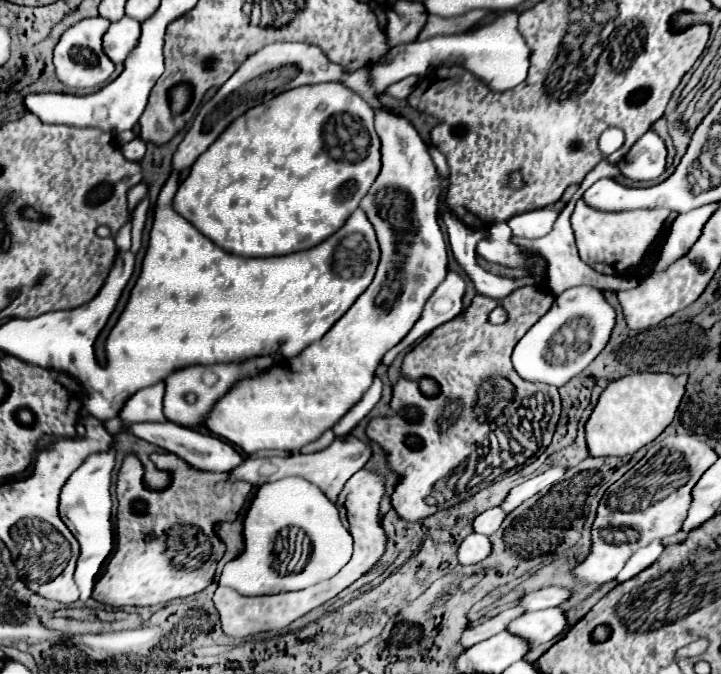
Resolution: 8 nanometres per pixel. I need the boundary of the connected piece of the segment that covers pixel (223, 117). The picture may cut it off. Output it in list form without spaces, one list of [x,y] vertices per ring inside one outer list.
[[[276,42],[268,44],[250,58],[246,58],[240,68],[230,76],[228,82],[224,82],[218,92],[200,106],[198,114],[194,116],[194,122],[190,130],[186,132],[184,140],[178,144],[174,158],[172,158],[172,168],[174,170],[184,170],[190,168],[192,162],[224,132],[224,128],[236,120],[240,114],[246,110],[268,102],[270,98],[278,96],[280,92],[298,88],[298,86],[312,86],[320,82],[336,82],[342,86],[348,86],[348,90],[354,90],[374,112],[384,108],[378,98],[376,98],[376,88],[372,84],[372,68],[362,66],[358,70],[344,70],[340,64],[330,62],[324,52],[318,46],[312,44],[300,44],[300,42]]]

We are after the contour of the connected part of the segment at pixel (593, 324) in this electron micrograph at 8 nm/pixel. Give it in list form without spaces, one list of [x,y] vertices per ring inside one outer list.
[[[590,286],[568,288],[554,296],[552,308],[518,340],[512,352],[512,366],[526,382],[542,382],[560,388],[600,354],[614,328],[614,318],[616,312],[600,290]]]

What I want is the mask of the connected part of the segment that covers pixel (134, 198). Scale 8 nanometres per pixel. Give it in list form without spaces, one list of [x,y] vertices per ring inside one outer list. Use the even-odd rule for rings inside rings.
[[[140,184],[132,186],[132,188],[128,190],[128,204],[130,204],[130,208],[134,208],[134,206],[138,204],[138,200],[140,200],[140,198],[144,198],[146,194],[148,194],[146,186],[140,186]]]

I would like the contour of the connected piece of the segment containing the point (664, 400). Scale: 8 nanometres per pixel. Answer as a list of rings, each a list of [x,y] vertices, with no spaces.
[[[638,372],[610,382],[600,394],[586,422],[588,454],[594,458],[626,456],[656,440],[674,420],[680,398],[684,394],[684,386],[686,374],[672,376],[668,372]]]

